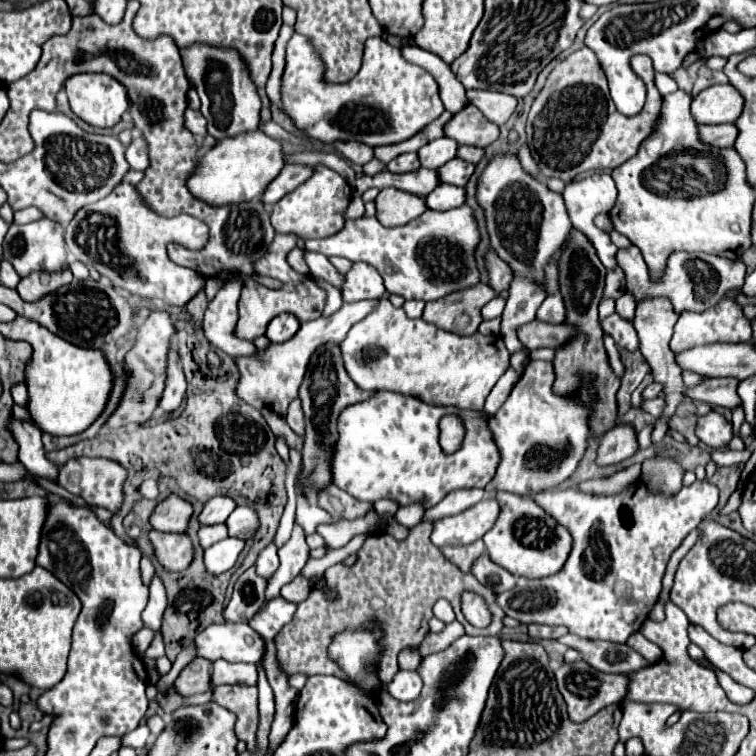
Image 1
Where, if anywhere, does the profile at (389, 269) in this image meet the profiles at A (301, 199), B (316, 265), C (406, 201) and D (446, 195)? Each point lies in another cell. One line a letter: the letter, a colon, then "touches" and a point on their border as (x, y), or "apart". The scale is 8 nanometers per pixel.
A: touches (327, 235)
B: touches (318, 253)
C: touches (399, 225)
D: touches (447, 209)

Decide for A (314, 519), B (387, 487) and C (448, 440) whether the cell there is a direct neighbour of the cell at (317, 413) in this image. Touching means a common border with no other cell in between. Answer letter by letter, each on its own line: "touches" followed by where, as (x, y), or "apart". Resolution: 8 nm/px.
A: touches (305, 497)
B: touches (337, 432)
C: apart

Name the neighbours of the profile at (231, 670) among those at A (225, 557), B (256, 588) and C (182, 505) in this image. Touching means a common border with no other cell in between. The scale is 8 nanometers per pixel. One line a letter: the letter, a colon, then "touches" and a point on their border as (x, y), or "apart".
A: apart
B: apart
C: apart

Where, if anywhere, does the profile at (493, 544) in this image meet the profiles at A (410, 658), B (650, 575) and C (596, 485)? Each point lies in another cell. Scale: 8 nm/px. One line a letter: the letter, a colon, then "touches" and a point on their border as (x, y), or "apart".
A: apart
B: touches (570, 535)
C: apart

